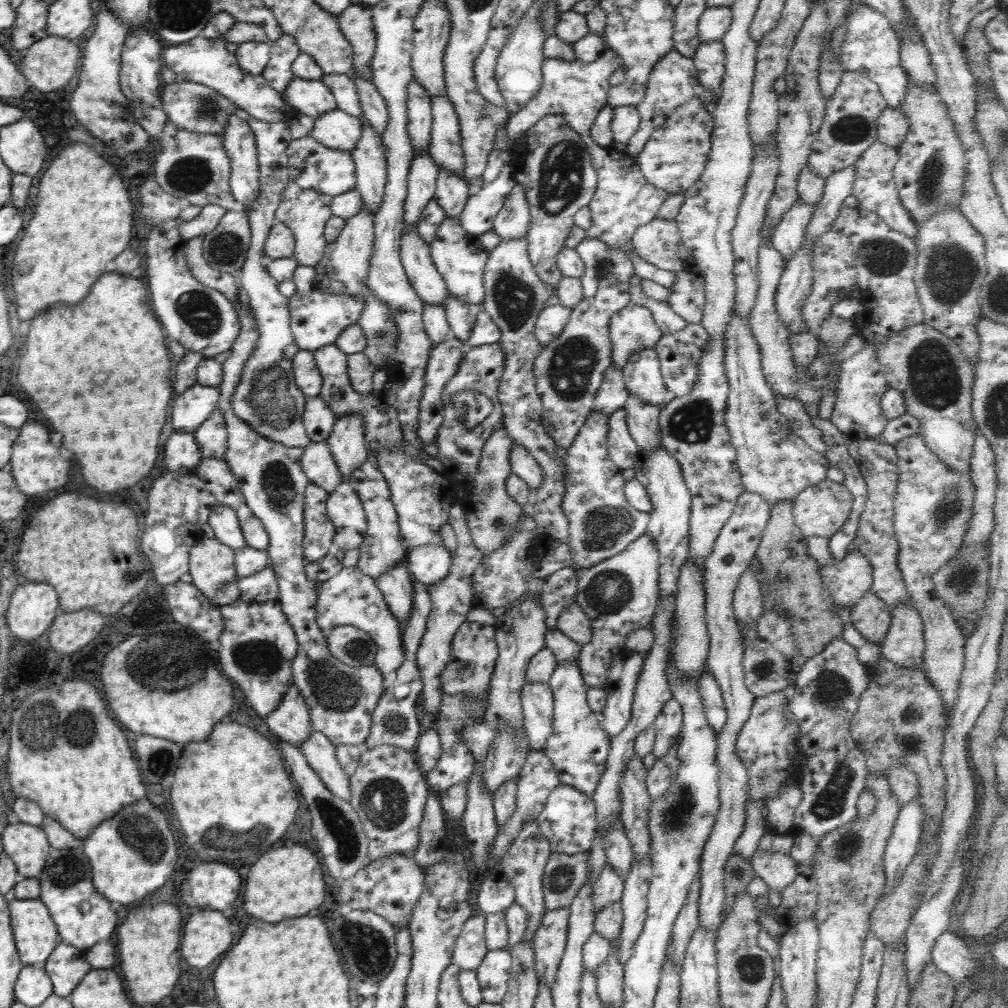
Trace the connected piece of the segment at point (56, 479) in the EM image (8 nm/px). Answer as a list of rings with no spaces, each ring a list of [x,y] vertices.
[[[24,424],[20,428],[20,436],[12,448],[10,468],[18,488],[28,496],[36,496],[36,494],[64,486],[70,474],[70,462],[60,456],[60,450],[48,438],[48,428],[40,424]]]

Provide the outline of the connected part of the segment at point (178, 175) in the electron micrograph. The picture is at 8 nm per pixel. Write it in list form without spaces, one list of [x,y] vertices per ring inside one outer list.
[[[167,120],[162,136],[152,143],[156,148],[154,180],[164,192],[202,207],[213,204],[227,211],[244,210],[243,204],[234,200],[229,187],[231,166],[222,136],[188,132]]]

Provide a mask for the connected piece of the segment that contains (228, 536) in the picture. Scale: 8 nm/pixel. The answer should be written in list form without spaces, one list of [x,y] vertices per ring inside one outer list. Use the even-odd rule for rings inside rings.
[[[216,505],[210,513],[208,524],[214,529],[215,538],[222,544],[234,550],[247,546],[237,515],[228,505]]]

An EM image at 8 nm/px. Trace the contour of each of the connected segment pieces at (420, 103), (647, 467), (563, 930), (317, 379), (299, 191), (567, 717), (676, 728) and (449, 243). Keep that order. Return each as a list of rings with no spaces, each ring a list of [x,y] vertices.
[[[413,81],[407,88],[408,121],[406,132],[411,140],[414,153],[429,146],[431,139],[431,96],[419,82]]]
[[[660,444],[658,449],[650,451],[639,450],[638,461],[634,464],[635,479],[644,486],[651,500],[651,512],[646,533],[654,539],[658,549],[660,566],[658,567],[659,597],[676,595],[678,577],[682,565],[689,558],[691,495],[684,483],[682,469],[674,461],[666,448]]]
[[[569,907],[546,910],[534,941],[536,977],[539,984],[552,986],[567,944]]]
[[[299,350],[292,359],[295,383],[303,392],[305,398],[319,396],[323,378],[316,366],[313,353],[308,350]]]
[[[293,180],[285,188],[284,198],[276,209],[275,218],[277,222],[285,224],[292,230],[295,238],[293,257],[300,266],[316,266],[326,252],[329,244],[324,236],[324,227],[326,221],[333,215],[331,211],[332,199],[333,196],[302,188]]]
[[[577,660],[557,665],[547,683],[553,692],[553,724],[552,733],[548,736],[542,752],[552,761],[561,784],[573,786],[583,794],[591,796],[605,771],[610,736],[602,730],[600,716],[588,706],[587,686]]]
[[[673,698],[664,703],[660,714],[653,722],[655,743],[652,752],[656,759],[660,759],[675,745],[683,723],[681,704]]]
[[[458,216],[446,218],[441,222],[436,238],[429,248],[434,266],[442,275],[449,294],[464,302],[481,304],[485,297],[483,272],[489,254],[482,247],[478,237],[464,230]]]

